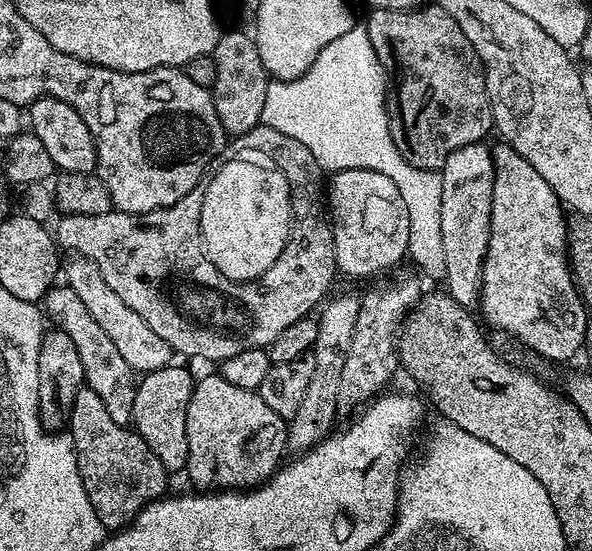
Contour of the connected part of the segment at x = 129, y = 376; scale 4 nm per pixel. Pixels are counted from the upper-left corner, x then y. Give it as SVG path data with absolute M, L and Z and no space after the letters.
M69 286L51 288L44 297L44 312L53 327L64 330L64 334L72 338L72 343L80 353L80 362L84 362L85 387L100 394L104 410L108 410L112 422L129 425L134 419L134 399L138 389L136 373L128 366L128 362L124 362L124 357L120 350L116 350L112 338L108 338L108 334L104 334L102 327L97 324L96 318L92 318L92 313L85 308L82 299L76 295L76 290Z

